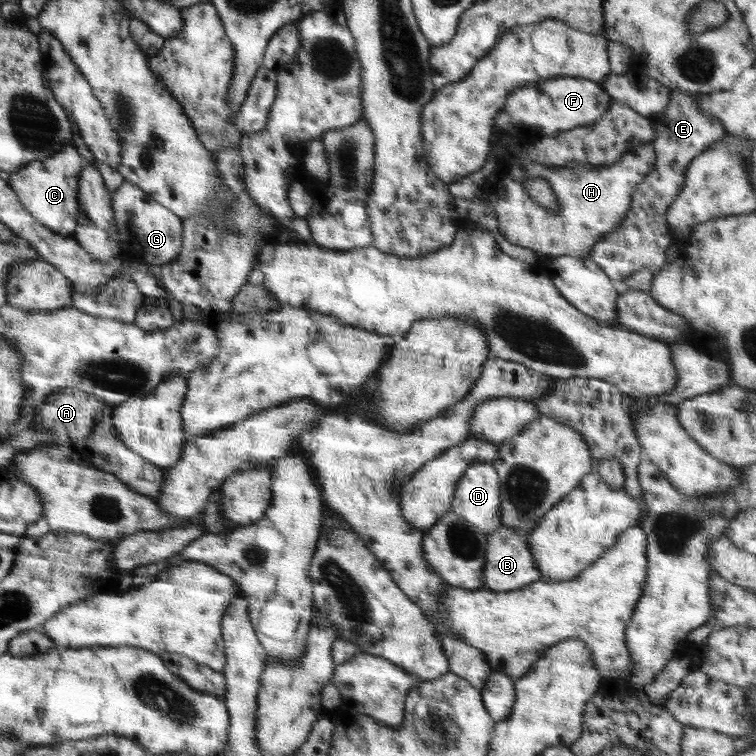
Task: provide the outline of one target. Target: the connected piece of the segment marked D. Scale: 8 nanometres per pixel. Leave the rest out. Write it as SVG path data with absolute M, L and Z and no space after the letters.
M490 462L470 465L461 474L458 481L453 501L451 502L451 512L465 518L475 529L485 533L494 532L494 530L503 527L499 488L499 476Z

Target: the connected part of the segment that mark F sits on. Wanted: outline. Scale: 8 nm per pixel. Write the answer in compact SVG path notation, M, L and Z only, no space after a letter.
M558 77L536 81L515 90L507 96L506 104L495 118L495 126L500 132L514 127L537 128L542 135L556 135L579 126L596 122L613 102L597 81L576 77Z

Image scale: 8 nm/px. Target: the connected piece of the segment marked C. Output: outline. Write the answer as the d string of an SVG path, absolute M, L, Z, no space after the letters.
M67 141L63 149L50 158L30 162L11 173L9 185L17 193L24 207L42 226L63 236L76 232L78 223L78 179L84 167L82 156L76 151L74 141Z

